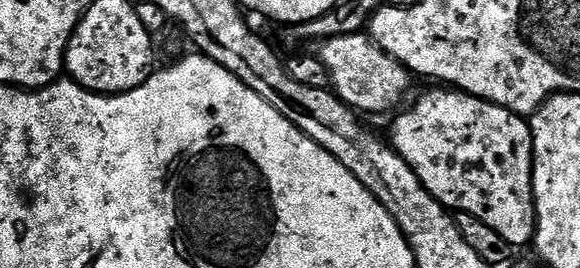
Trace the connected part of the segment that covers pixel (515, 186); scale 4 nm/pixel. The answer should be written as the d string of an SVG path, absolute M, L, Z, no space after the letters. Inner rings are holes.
M431 87L424 97L415 101L412 109L404 108L391 125L389 144L413 167L417 179L449 211L468 213L493 227L501 239L513 247L530 246L535 240L535 196L533 195L533 167L535 153L531 150L529 125L518 113L492 105L479 97L470 97L454 87Z

